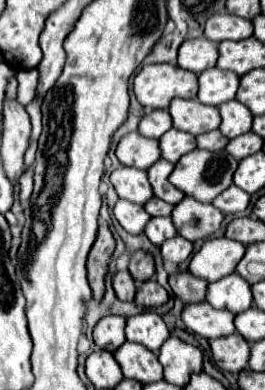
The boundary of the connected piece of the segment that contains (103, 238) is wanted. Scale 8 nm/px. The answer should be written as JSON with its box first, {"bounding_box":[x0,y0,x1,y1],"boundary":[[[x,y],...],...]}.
{"bounding_box":[87,219,115,301],"boundary":[[[101,219],[97,239],[87,257],[89,285],[93,289],[93,299],[97,299],[97,301],[101,301],[101,297],[105,293],[105,275],[107,275],[107,265],[113,255],[113,249],[115,249],[115,239],[109,231],[109,225]]]}

